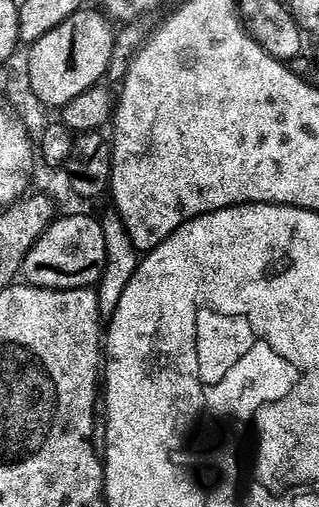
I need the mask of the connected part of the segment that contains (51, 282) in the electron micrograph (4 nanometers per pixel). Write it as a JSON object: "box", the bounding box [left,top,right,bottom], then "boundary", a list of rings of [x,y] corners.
{"box":[21,215,107,290],"boundary":[[[70,215],[57,218],[46,229],[45,235],[34,245],[22,264],[21,278],[25,284],[44,290],[76,290],[93,288],[102,279],[107,263],[107,248],[101,222],[88,215]]]}

